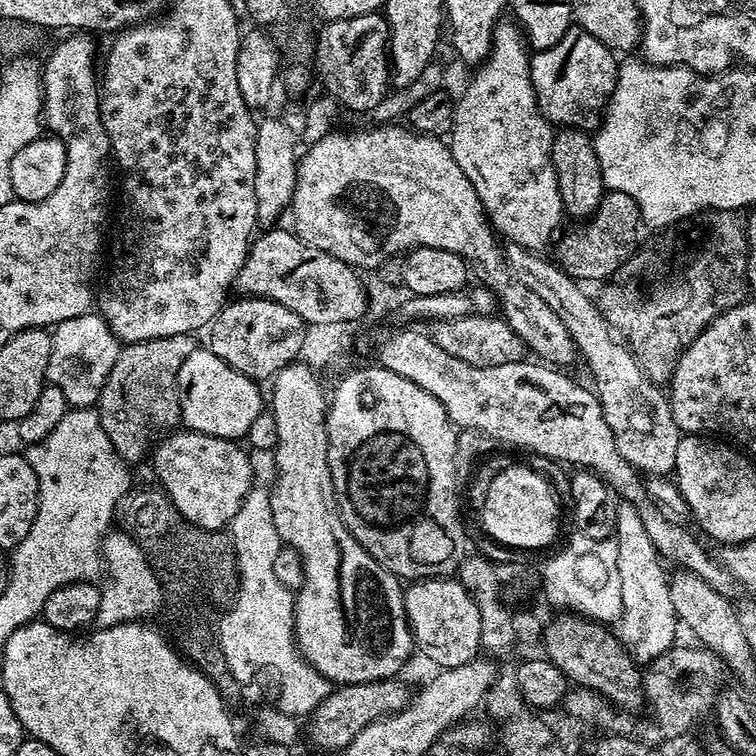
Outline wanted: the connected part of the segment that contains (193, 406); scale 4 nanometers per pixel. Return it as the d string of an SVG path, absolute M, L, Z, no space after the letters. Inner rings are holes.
M197 350L182 362L180 371L180 414L183 423L191 431L217 436L223 440L239 441L247 437L250 422L258 418L262 410L259 387L241 372L228 364L221 364L211 351ZM188 423L188 424L187 424Z

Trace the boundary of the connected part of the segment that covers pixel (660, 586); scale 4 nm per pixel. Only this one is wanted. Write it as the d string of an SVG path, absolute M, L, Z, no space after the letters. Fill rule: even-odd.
M617 503L614 539L618 546L618 582L622 582L622 606L624 607L624 614L618 621L618 635L624 643L624 649L631 654L637 665L647 666L654 658L658 658L677 643L678 621L674 602L670 602L670 586L668 585L670 576L667 571L664 573L665 561L660 559L658 550L654 550L654 542L650 542L646 526L642 523L642 516L638 514L633 504Z

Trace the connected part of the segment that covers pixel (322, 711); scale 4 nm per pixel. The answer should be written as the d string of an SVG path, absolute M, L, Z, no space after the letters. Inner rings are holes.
M400 678L337 687L329 691L328 697L307 717L306 738L308 734L309 742L324 752L339 753L347 744L354 742L354 738L358 738L358 734L362 734L366 726L384 716L393 716L394 713L401 712L409 699L409 685Z

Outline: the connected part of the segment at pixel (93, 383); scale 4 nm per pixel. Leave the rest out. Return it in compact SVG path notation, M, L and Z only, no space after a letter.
M89 310L78 318L66 318L66 322L51 329L52 345L50 362L46 366L47 383L58 386L66 394L72 408L92 408L99 401L102 386L118 358L122 344L100 317L99 311Z

